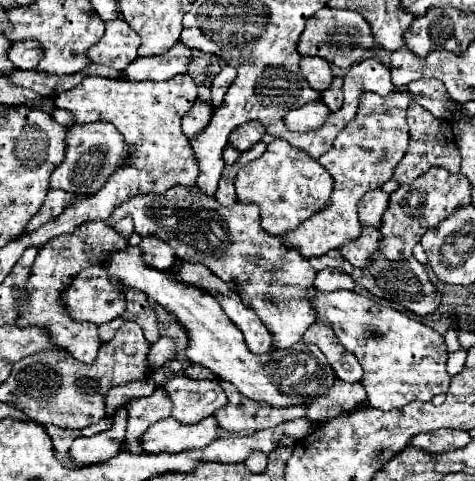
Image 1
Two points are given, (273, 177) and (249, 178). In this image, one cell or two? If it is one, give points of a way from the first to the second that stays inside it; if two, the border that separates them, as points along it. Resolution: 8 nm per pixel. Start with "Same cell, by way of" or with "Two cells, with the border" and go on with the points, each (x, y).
Same cell, by way of (261, 175)

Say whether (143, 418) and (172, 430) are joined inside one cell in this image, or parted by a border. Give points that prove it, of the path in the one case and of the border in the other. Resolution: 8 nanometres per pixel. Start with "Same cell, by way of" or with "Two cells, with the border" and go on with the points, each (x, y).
Two cells, with the border (143, 452), (140, 442), (141, 436), (145, 434), (145, 432), (149, 430), (151, 426), (154, 426), (154, 423), (160, 421), (160, 419), (171, 418)

